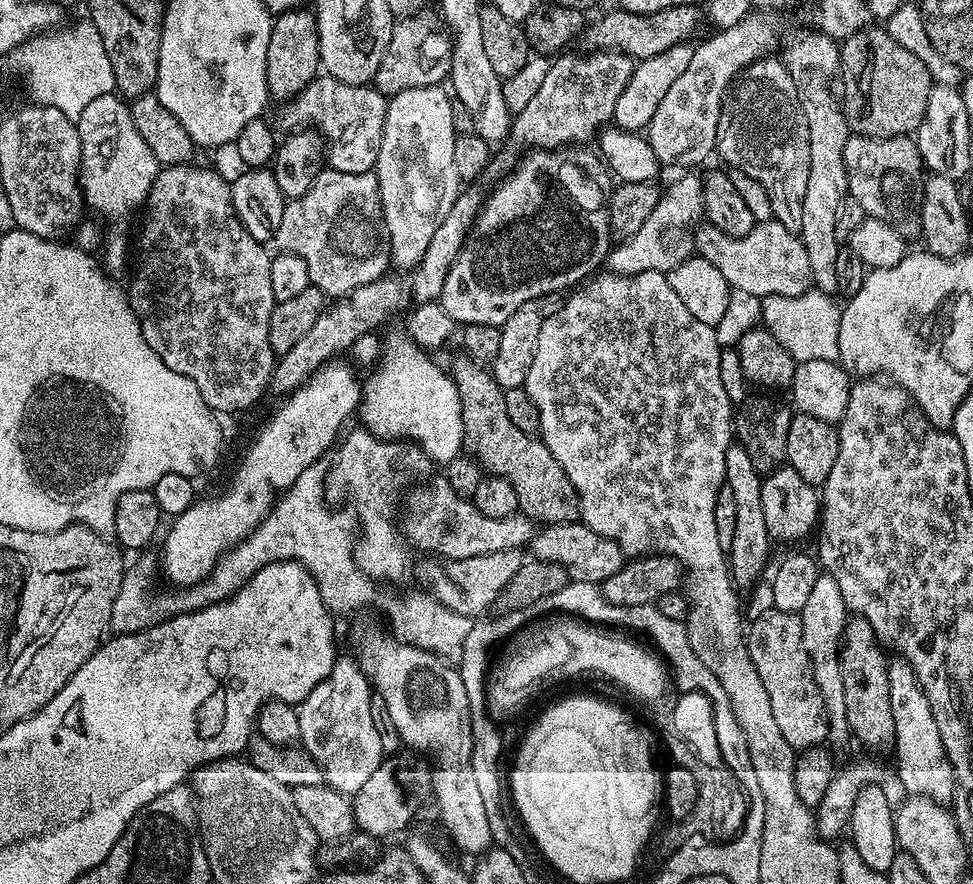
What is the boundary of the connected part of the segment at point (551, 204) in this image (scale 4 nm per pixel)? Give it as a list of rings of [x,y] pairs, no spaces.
[[[529,151],[519,164],[520,161],[481,203],[468,237],[450,266],[450,274],[446,274],[446,286],[442,286],[438,303],[457,325],[481,324],[499,328],[518,306],[526,306],[531,300],[543,301],[544,296],[552,296],[563,288],[575,289],[597,271],[595,268],[599,264],[607,261],[609,209],[600,208],[596,188],[588,192],[588,188],[580,184],[576,168],[572,168],[572,164],[560,164],[556,156],[536,156]]]

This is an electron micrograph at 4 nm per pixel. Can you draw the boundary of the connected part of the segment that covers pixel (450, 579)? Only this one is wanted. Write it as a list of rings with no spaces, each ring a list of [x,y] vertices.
[[[518,548],[491,552],[485,556],[471,556],[461,560],[445,560],[443,558],[424,558],[414,568],[415,579],[420,579],[419,587],[429,596],[433,596],[442,606],[454,610],[458,614],[466,614],[480,618],[489,607],[495,605],[496,599],[506,590],[506,582],[518,574],[524,565],[525,553]]]

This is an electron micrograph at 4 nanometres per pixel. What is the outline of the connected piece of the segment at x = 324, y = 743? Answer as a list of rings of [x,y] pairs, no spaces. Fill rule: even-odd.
[[[341,655],[330,670],[330,674],[298,706],[298,725],[300,725],[299,743],[304,750],[324,769],[327,783],[339,792],[354,794],[366,786],[370,774],[378,770],[380,761],[385,759],[382,748],[382,739],[378,736],[377,727],[374,726],[374,717],[370,714],[371,696],[374,689],[364,676],[359,663],[351,655]]]

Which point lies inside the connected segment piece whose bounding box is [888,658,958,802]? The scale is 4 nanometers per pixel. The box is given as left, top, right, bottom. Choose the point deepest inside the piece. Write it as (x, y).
(924, 766)

